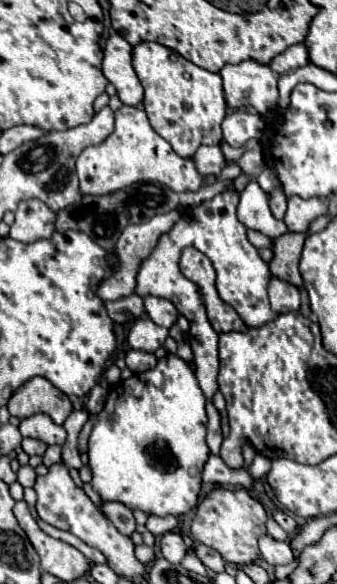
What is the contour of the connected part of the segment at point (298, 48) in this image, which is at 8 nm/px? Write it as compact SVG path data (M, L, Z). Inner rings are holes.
M294 44L294 46L286 48L284 52L276 54L270 62L270 68L278 74L286 74L304 64L308 64L308 48L304 44Z

